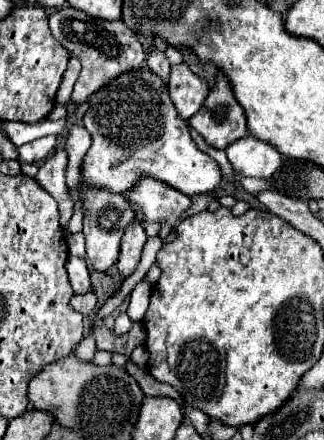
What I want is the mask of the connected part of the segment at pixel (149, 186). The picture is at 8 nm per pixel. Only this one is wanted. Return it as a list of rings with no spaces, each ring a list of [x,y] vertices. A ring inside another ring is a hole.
[[[143,180],[129,192],[131,204],[141,212],[143,222],[165,220],[165,226],[159,232],[159,238],[165,238],[175,220],[191,206],[189,196],[175,192],[175,188],[157,182],[157,180]]]

